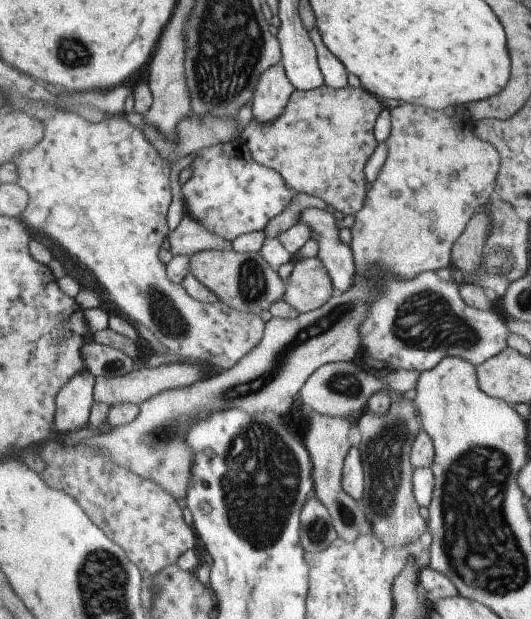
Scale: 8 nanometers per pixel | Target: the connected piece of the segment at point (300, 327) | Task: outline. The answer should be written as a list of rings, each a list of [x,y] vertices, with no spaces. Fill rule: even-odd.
[[[401,103],[398,107],[391,110],[393,130],[391,136],[386,141],[387,144],[387,160],[382,167],[377,179],[372,183],[371,190],[368,192],[368,197],[365,201],[365,206],[360,210],[359,213],[355,214],[355,222],[352,226],[354,234],[353,242],[350,246],[353,249],[354,257],[356,258],[356,269],[357,279],[356,283],[351,289],[347,290],[343,294],[337,293],[334,298],[329,300],[327,304],[324,304],[321,308],[315,310],[309,310],[307,312],[301,312],[297,318],[294,319],[283,319],[283,318],[271,318],[266,323],[265,336],[262,338],[261,344],[247,357],[242,358],[232,369],[222,371],[214,377],[207,377],[201,379],[195,384],[190,384],[184,387],[174,388],[160,392],[157,396],[142,402],[140,406],[140,414],[135,421],[130,422],[126,425],[119,425],[113,427],[106,432],[93,435],[83,439],[78,444],[91,447],[97,453],[101,455],[107,455],[109,459],[113,459],[119,466],[125,467],[127,470],[133,471],[144,479],[156,482],[160,484],[169,494],[172,494],[175,498],[182,498],[185,500],[189,492],[189,487],[192,483],[192,470],[194,468],[194,450],[188,441],[190,436],[190,429],[194,423],[198,422],[198,419],[205,419],[212,413],[217,411],[227,411],[229,409],[241,409],[247,411],[249,414],[262,413],[265,411],[276,412],[283,416],[287,414],[291,408],[293,408],[293,402],[297,399],[297,396],[301,389],[304,388],[308,378],[327,363],[336,363],[337,361],[350,362],[354,361],[359,356],[362,348],[362,336],[360,333],[360,326],[364,324],[365,317],[368,317],[369,309],[372,308],[372,302],[378,299],[378,294],[382,291],[384,278],[380,276],[385,273],[393,273],[394,277],[401,277],[402,279],[414,279],[418,274],[444,269],[445,267],[452,266],[452,248],[453,245],[459,240],[460,236],[467,230],[469,221],[475,216],[475,214],[485,206],[491,198],[496,196],[496,180],[500,174],[501,168],[501,155],[491,143],[485,142],[479,138],[475,133],[475,122],[466,115],[466,110],[461,107],[449,107],[445,110],[433,110],[424,106],[415,106],[409,103]]]

